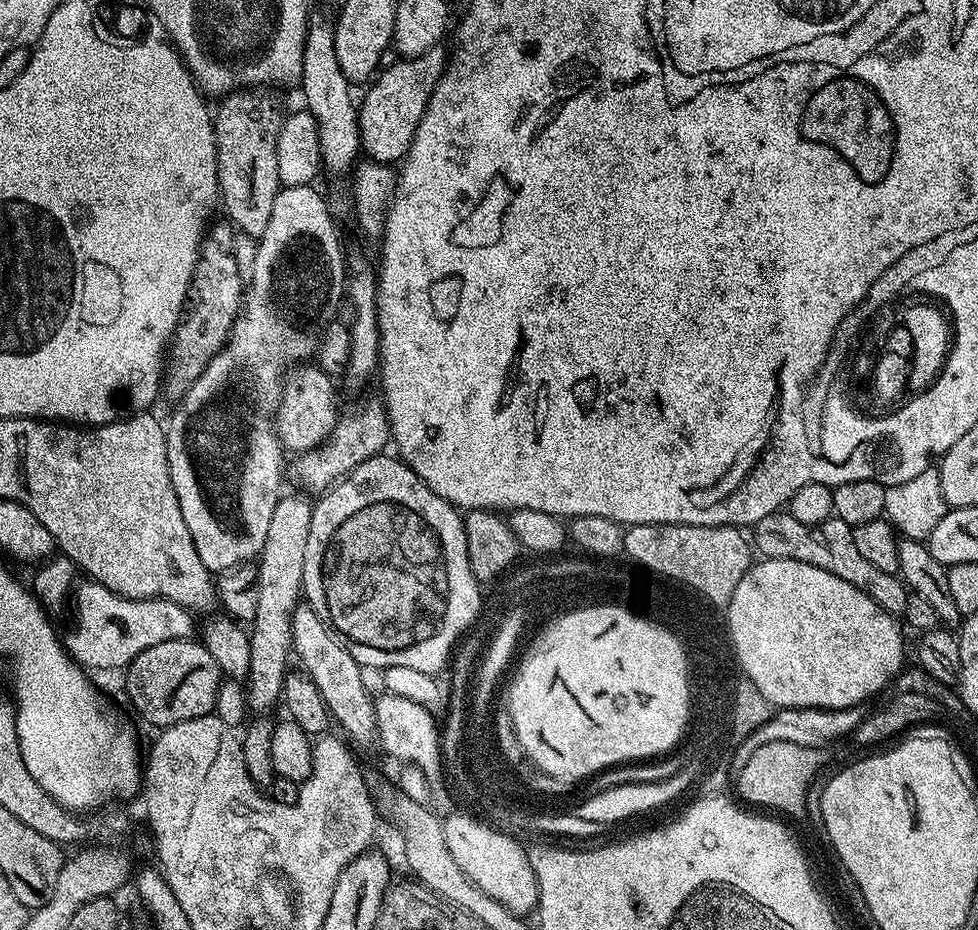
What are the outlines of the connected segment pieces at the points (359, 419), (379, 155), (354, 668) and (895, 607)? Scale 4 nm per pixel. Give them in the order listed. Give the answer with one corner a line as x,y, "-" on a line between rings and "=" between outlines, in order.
379,399
368,400
364,408
358,409
353,416
348,416
345,420
343,417
337,423
335,431
327,442
303,453
297,459
300,461
293,468
291,465
291,475
293,472
294,475
300,476
301,482
305,484
303,487
309,493
323,494
337,482
343,480
348,473
354,471
359,464
381,455
387,449
384,448
387,444
389,447
391,434
392,427
383,403
=
437,46
418,57
397,59
397,64
390,65
386,70
384,68
367,85
368,93
364,100
362,96
358,104
360,146
367,159
389,166
395,165
395,160
396,163
403,161
414,142
436,84
444,75
450,59
449,53
442,49
443,47
=
297,606
292,611
292,650
295,659
300,659
299,667
312,679
314,686
318,686
329,717
335,723
336,720
340,723
339,731
353,745
356,743
360,748
371,749
378,740
376,707
373,699
368,698
362,666
348,653
348,649
337,639
322,617
310,607
=
781,510
762,518
762,522
754,525
754,532
754,548
761,557
770,560
797,560
818,566
850,582
850,586
858,586
858,590
874,598
874,602
881,604
887,612
900,614
908,607
910,593
904,581
899,575
878,570
878,566
870,566
870,562
858,554
858,542
854,542
854,528
851,524
835,518
821,524
803,524
787,510

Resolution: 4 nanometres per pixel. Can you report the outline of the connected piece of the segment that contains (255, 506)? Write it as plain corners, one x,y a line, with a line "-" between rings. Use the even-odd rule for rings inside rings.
312,184
302,186
281,187
279,194
274,198
274,210
270,210
270,223
260,237
256,248
256,257
252,260
252,281
247,281
246,295
242,300
242,307
234,326
228,335
228,341
214,354
211,362
204,366
204,372
198,379
188,385
183,393
180,405
172,416
172,421
167,421
166,458
170,470
170,482
174,486
174,494
178,498
178,506
182,506
182,518
186,518
186,527
194,538
194,546
198,550
198,558
202,558
208,571
213,574
228,572
247,560
255,561
260,555
262,546
266,542
266,530
270,527
270,518
274,515
274,506
280,501
284,484
284,472
286,476
286,464
284,468
284,456
286,449
280,442
280,434
274,421
278,416
278,409
282,397
282,389
286,384
286,373
293,366
299,365
307,356
317,355
322,333
329,324
337,319
336,311
340,308
340,300
346,296
346,252
340,249
340,236
336,233
336,224
332,221
332,212
324,201
322,193

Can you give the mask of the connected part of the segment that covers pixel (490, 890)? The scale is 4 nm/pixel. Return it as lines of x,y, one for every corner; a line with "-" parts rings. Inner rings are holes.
460,816
448,818
450,828
450,846
458,862
472,874
468,879
471,884
478,886
490,898
502,902
517,914
528,914
537,907
540,895
536,885
536,870
534,866
526,866
522,852
506,838
478,826
476,822

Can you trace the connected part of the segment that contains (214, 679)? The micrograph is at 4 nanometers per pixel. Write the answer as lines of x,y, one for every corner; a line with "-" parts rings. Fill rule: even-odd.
199,639
158,642
158,646
142,650
142,654
132,660
126,675
124,688
128,691
129,702
136,707
137,714
146,723
153,724
156,730
210,716
216,711
222,673
218,662
214,662
214,654
210,654

